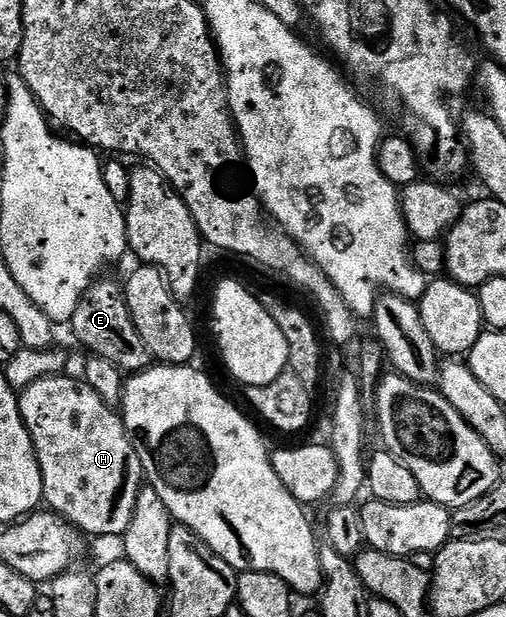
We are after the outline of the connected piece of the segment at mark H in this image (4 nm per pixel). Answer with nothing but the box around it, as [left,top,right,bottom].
[18,375,144,538]

